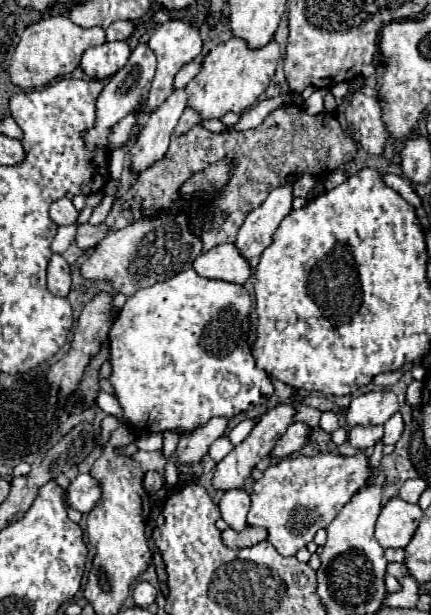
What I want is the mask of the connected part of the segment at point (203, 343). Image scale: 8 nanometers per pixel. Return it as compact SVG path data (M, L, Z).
M194 268L186 270L186 272L180 272L176 276L172 276L170 280L164 280L164 282L158 282L150 288L142 288L138 290L136 294L132 294L124 308L118 312L118 318L114 320L112 328L110 328L110 362L112 362L112 376L110 376L110 382L116 390L116 398L124 410L124 416L128 420L128 426L130 430L136 434L136 436L142 436L142 434L148 434L148 432L164 432L164 430L174 430L178 434L184 434L184 432L192 432L196 430L198 426L204 426L212 416L236 416L244 410L252 410L256 406L262 406L266 404L266 400L272 396L274 388L270 384L270 378L264 370L258 370L256 364L254 364L254 358L252 358L252 352L250 352L250 346L248 346L248 332L250 332L250 308L252 308L252 300L250 300L250 294L244 286L240 284L232 284L232 282L224 282L224 280L210 280L210 278L204 278L204 276L198 276L194 272Z

